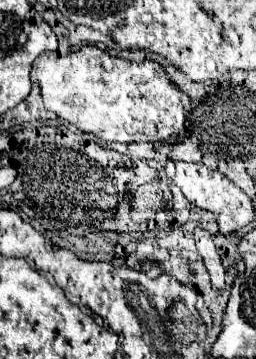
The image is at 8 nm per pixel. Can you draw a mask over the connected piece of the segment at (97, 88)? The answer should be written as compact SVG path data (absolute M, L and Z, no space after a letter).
M82 46L70 56L46 56L36 62L36 80L42 90L44 106L56 112L66 122L74 124L80 132L94 134L106 142L153 142L167 141L180 132L186 116L190 114L190 98L178 90L166 76L166 72L152 60L126 62L96 46Z

